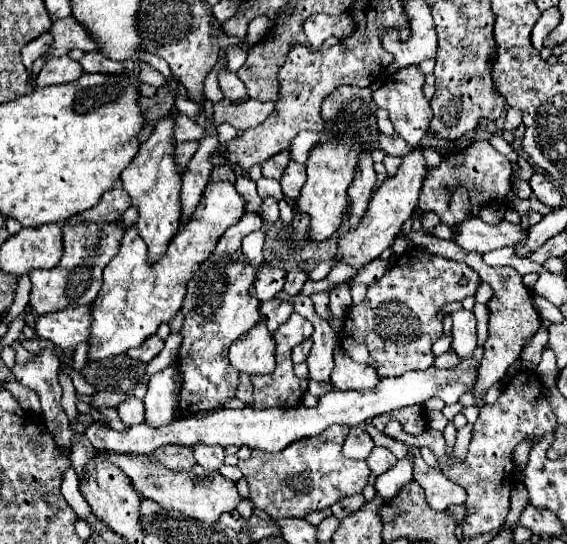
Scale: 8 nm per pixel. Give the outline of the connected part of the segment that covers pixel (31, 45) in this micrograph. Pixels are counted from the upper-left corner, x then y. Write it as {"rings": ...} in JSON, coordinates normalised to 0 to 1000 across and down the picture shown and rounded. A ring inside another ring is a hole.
{"rings":[[[78,59],[78,63],[67,66],[63,74],[49,77],[49,81],[39,88],[39,114],[42,114],[42,121],[53,129],[56,118],[88,88],[88,81],[92,81],[92,63],[88,63],[88,59]]]}

